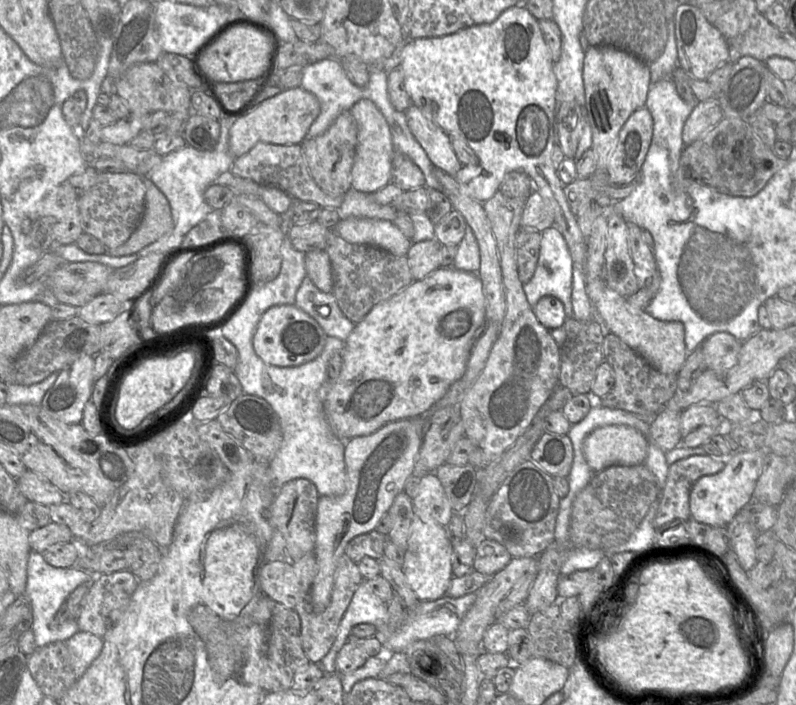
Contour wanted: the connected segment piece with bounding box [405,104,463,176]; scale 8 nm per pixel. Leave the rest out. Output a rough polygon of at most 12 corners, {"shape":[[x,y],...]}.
{"shape":[[414,104],[411,133],[433,165],[455,176],[463,165],[450,136]]}

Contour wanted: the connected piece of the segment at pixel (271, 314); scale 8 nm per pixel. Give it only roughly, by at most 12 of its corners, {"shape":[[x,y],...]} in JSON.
{"shape":[[292,305],[261,317],[253,348],[267,364],[316,358],[327,335]]}

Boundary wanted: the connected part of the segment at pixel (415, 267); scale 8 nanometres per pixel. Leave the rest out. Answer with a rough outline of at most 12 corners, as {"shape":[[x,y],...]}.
{"shape":[[436,239],[411,244],[406,257],[414,280],[441,267]]}

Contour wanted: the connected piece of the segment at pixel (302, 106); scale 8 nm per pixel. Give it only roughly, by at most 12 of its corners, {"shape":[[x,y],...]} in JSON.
{"shape":[[283,90],[232,120],[237,158],[258,142],[301,144],[320,114],[315,95]]}

